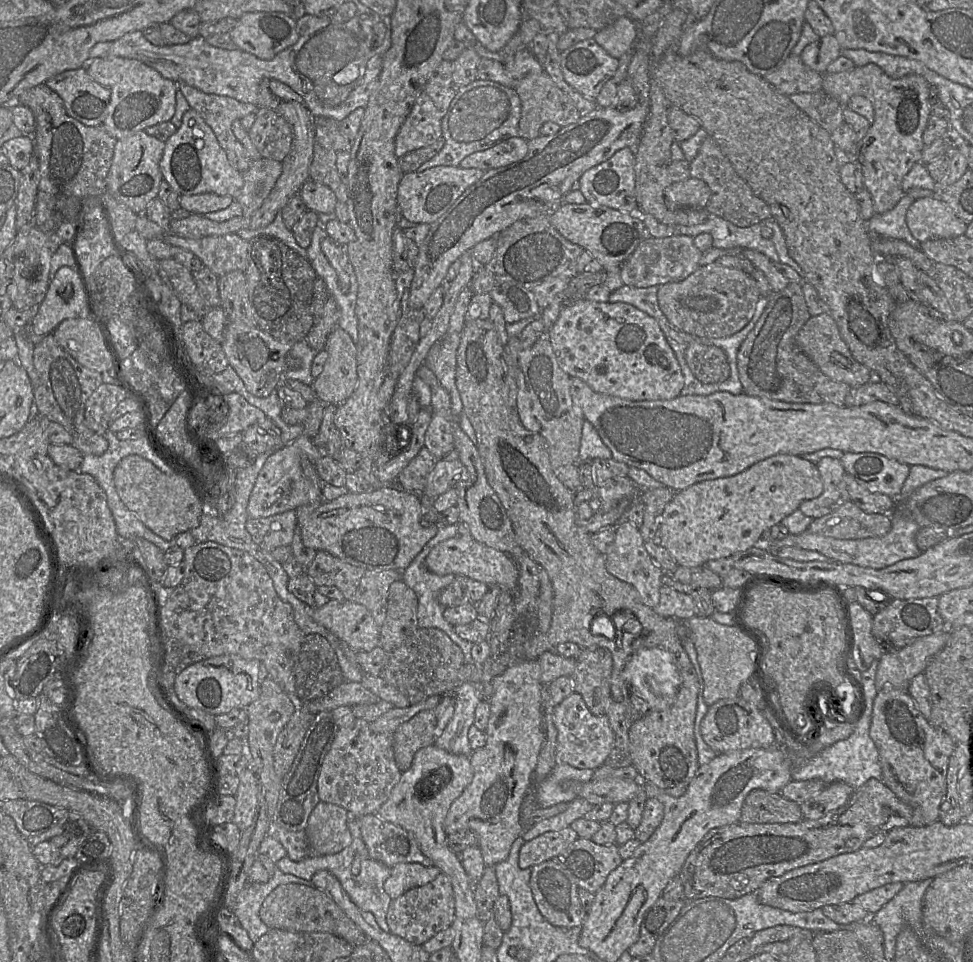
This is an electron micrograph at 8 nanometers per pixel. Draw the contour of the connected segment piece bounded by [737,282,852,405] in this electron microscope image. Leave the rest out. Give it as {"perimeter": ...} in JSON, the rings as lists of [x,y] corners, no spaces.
{"perimeter":[[[790,282],[783,290],[770,293],[762,315],[737,353],[743,393],[790,403],[845,405],[852,387],[826,376],[797,345],[796,335],[810,317],[800,283]]]}

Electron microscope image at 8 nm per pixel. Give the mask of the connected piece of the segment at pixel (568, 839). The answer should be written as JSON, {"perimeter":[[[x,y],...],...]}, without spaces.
{"perimeter":[[[569,826],[559,831],[549,831],[525,841],[519,852],[519,867],[530,868],[552,859],[578,838]]]}

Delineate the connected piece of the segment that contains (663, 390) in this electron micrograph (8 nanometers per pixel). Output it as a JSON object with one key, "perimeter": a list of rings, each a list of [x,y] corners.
{"perimeter":[[[581,300],[564,308],[545,336],[551,342],[560,368],[600,394],[630,401],[655,401],[674,399],[683,389],[681,367],[658,322],[630,304]]]}

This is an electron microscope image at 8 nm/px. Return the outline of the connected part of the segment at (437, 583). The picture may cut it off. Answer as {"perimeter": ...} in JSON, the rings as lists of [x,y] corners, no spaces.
{"perimeter":[[[457,524],[449,525],[446,527],[439,527],[437,534],[428,541],[428,543],[424,546],[422,551],[416,556],[416,558],[411,562],[411,564],[402,572],[402,581],[407,584],[417,595],[418,598],[418,627],[419,628],[437,628],[445,632],[450,639],[456,643],[461,650],[463,651],[465,662],[473,661],[472,660],[472,646],[474,643],[467,641],[461,638],[455,631],[453,625],[451,625],[448,621],[445,620],[443,612],[446,607],[443,607],[439,601],[438,596],[440,592],[449,586],[455,579],[454,574],[448,574],[445,576],[439,576],[430,572],[425,564],[425,560],[430,553],[430,551],[440,542],[448,540],[457,536],[458,527]]]}

